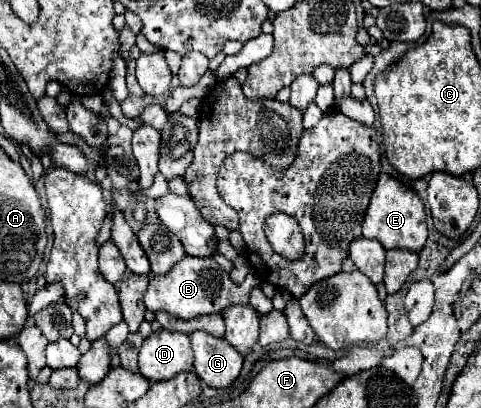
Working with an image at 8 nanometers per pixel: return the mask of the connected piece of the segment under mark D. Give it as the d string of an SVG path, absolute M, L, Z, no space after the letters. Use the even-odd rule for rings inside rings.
M158 330L144 340L138 370L152 382L170 380L184 370L192 370L192 360L190 338L186 334Z

